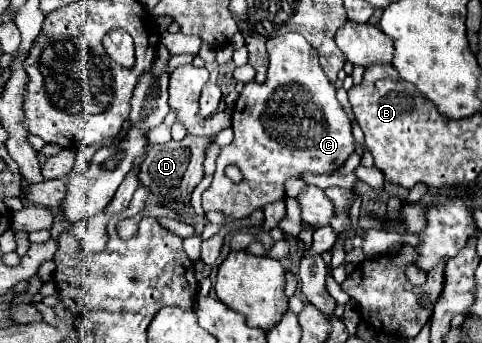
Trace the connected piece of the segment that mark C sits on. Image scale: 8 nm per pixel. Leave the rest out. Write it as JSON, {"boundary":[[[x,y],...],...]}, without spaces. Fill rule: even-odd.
{"boundary":[[[286,33],[280,37],[272,37],[266,43],[266,49],[270,57],[268,77],[264,83],[258,83],[258,81],[246,83],[244,91],[240,93],[234,105],[234,111],[232,111],[234,139],[218,153],[214,181],[202,193],[204,213],[222,211],[230,219],[248,217],[254,209],[284,199],[286,197],[284,183],[288,179],[300,179],[302,173],[334,173],[354,153],[350,119],[342,109],[340,101],[336,99],[334,85],[330,85],[328,77],[320,67],[316,49],[300,33]],[[228,165],[236,165],[242,171],[240,183],[234,183],[232,179],[226,177]]]}

